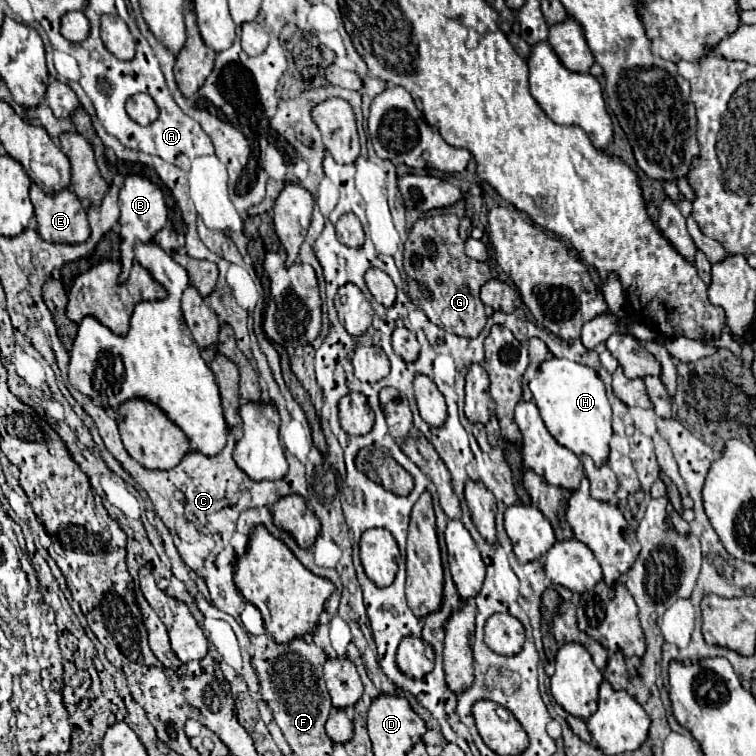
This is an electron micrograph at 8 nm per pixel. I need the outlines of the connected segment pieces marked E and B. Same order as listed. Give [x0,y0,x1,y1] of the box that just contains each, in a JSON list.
[[30,184,90,242],[118,176,166,282]]

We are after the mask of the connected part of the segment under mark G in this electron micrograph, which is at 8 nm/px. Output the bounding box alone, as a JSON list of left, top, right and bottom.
[404,214,494,338]

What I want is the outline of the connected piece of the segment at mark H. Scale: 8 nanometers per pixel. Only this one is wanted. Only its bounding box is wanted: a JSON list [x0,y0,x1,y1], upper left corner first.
[530,358,612,468]

